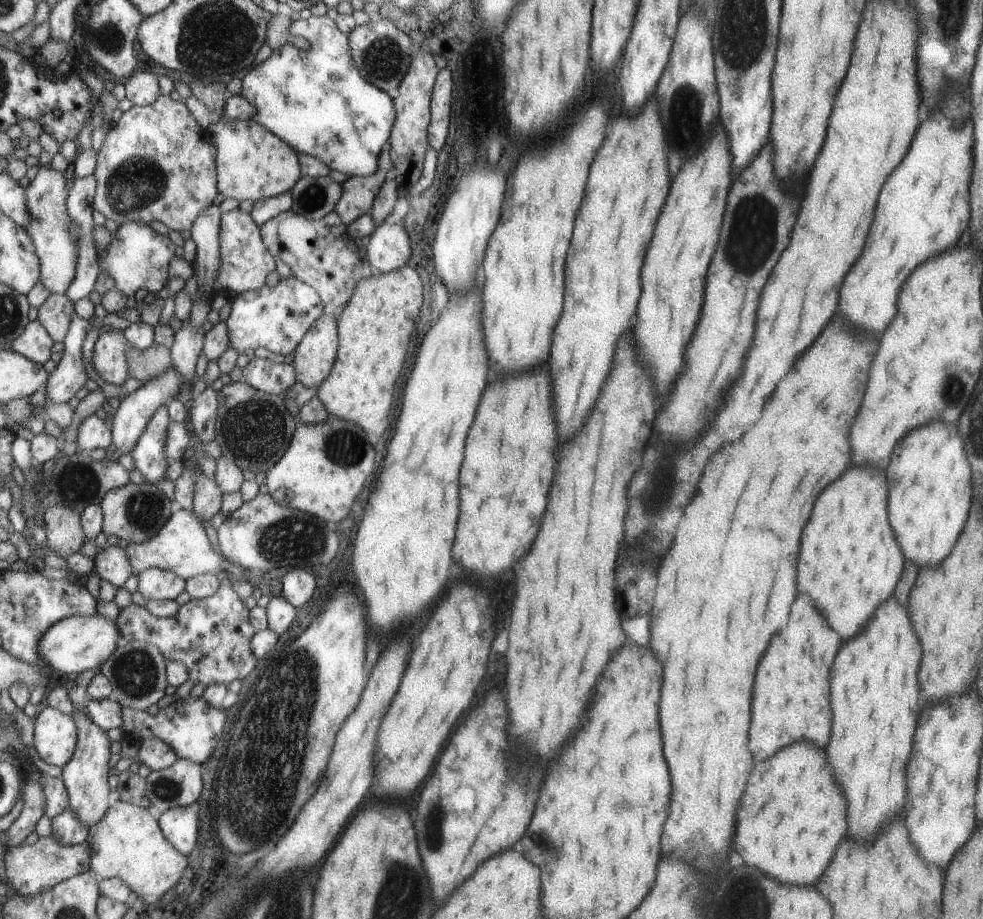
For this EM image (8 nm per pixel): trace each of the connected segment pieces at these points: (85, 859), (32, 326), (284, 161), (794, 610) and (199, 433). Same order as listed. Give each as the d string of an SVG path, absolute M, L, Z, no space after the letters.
M51 834L48 837L38 837L32 845L4 848L6 877L17 893L24 897L37 898L44 890L91 870L93 853L94 850L88 840L69 846L60 843Z
M35 320L31 321L25 328L25 332L15 340L12 349L42 365L47 360L51 360L53 343L55 342L47 328L41 321Z
M225 117L216 123L210 121L207 128L217 150L218 189L225 197L254 203L289 191L301 176L301 166L297 164L297 154L293 148L250 118L231 120Z
M799 594L791 606L791 622L775 634L775 642L763 654L759 674L755 674L755 702L751 702L751 754L755 754L755 762L801 738L813 740L817 748L825 746L831 726L827 674L839 644L839 634L829 628L813 602Z
M206 387L195 400L190 401L189 422L197 441L205 443L216 440L218 435L219 401L219 391L215 391L210 387Z

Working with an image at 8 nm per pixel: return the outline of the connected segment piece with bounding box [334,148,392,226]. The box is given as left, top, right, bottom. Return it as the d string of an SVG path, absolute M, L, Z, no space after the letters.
M384 148L377 159L378 168L373 174L364 177L348 177L340 184L342 194L335 203L334 211L345 226L353 222L355 218L361 217L363 213L368 212L379 189L383 186L387 170L392 168L389 149Z

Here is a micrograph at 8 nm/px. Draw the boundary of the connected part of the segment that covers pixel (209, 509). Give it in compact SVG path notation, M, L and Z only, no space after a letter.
M198 469L196 496L194 498L194 508L192 513L199 518L203 524L208 524L209 519L213 518L213 516L221 510L223 493L224 492L215 476L210 480Z

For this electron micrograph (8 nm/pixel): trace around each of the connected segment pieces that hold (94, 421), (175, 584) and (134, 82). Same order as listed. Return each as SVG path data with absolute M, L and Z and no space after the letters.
M88 416L81 424L78 432L78 452L90 452L97 448L107 448L114 442L112 429L99 416Z
M153 567L138 575L138 591L147 602L175 600L186 590L186 579L171 571Z
M140 71L133 73L123 81L125 86L125 97L133 105L149 106L153 104L162 94L160 80L157 74Z

